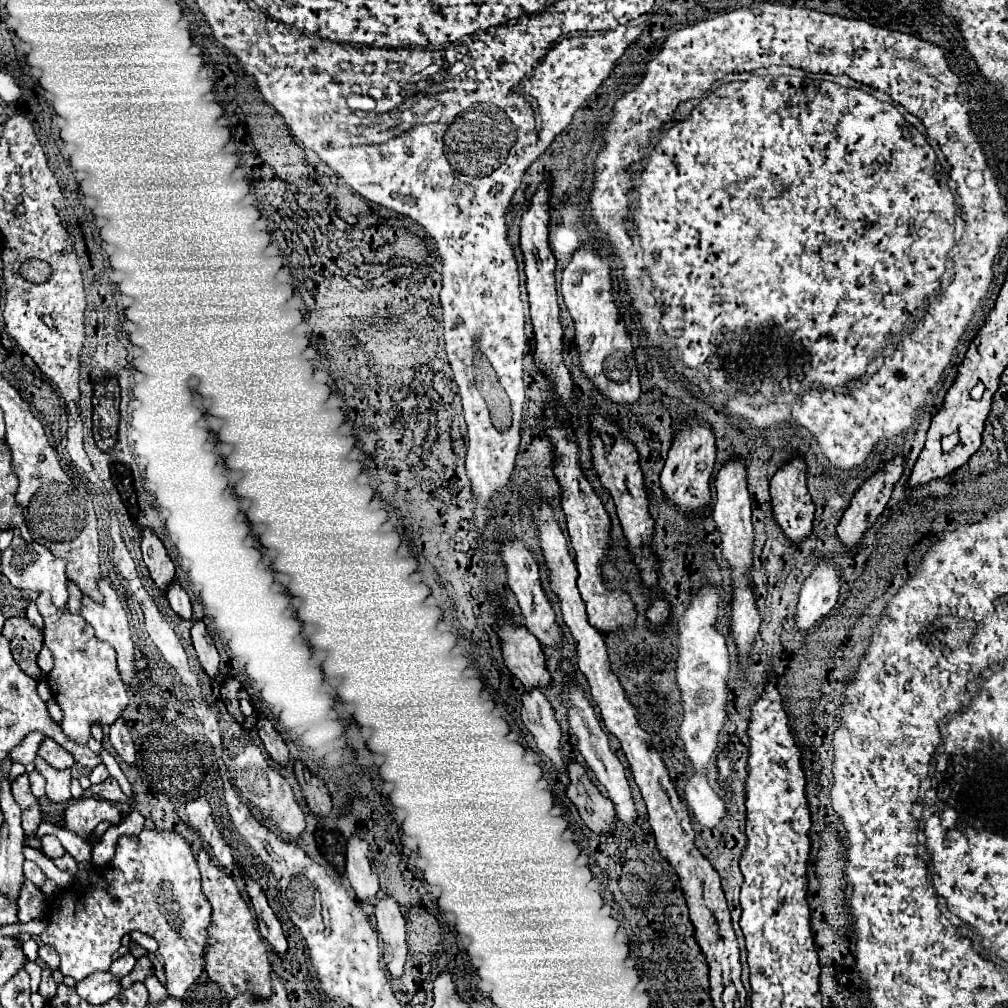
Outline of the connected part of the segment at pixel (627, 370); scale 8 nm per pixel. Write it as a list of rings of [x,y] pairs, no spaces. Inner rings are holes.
[[[579,248],[563,270],[561,294],[569,314],[575,320],[575,342],[579,346],[583,372],[613,402],[633,404],[641,394],[639,368],[633,356],[633,344],[629,338],[627,324],[611,296],[611,282],[611,264],[597,256],[591,248]]]

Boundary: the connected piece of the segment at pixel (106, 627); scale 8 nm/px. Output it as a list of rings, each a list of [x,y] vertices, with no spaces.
[[[103,578],[97,580],[97,588],[103,594],[103,602],[97,604],[89,596],[83,596],[81,616],[93,626],[99,640],[113,644],[113,648],[117,650],[117,666],[121,678],[129,684],[131,678],[135,676],[135,666],[133,666],[133,642],[129,634],[127,614],[115,590]]]

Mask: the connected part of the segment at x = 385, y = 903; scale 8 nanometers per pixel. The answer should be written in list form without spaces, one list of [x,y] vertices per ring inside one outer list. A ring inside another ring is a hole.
[[[383,896],[375,904],[377,932],[383,940],[383,960],[393,978],[403,974],[407,960],[407,942],[405,942],[405,916],[399,910],[399,904],[391,896]]]

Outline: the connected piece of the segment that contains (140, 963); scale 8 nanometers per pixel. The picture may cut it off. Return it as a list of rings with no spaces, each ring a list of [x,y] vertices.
[[[143,956],[143,958],[137,960],[135,968],[133,968],[125,978],[121,978],[121,986],[123,986],[123,988],[129,988],[129,986],[133,986],[135,982],[143,982],[145,978],[153,976],[153,972],[155,972],[155,970],[153,970],[151,960],[149,960],[147,956]]]

